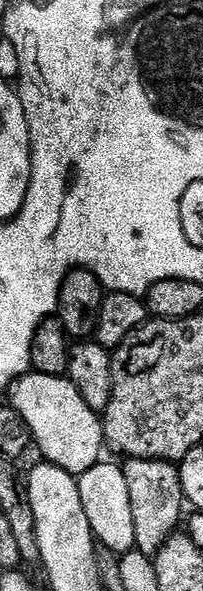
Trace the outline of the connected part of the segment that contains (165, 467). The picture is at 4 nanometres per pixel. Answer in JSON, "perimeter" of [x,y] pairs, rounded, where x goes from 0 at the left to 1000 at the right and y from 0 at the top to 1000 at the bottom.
{"perimeter":[[[621,777],[596,794],[611,814],[631,814],[631,841],[650,841],[650,882],[670,888],[660,924],[754,942],[882,897],[906,860],[892,795],[808,777]]]}

